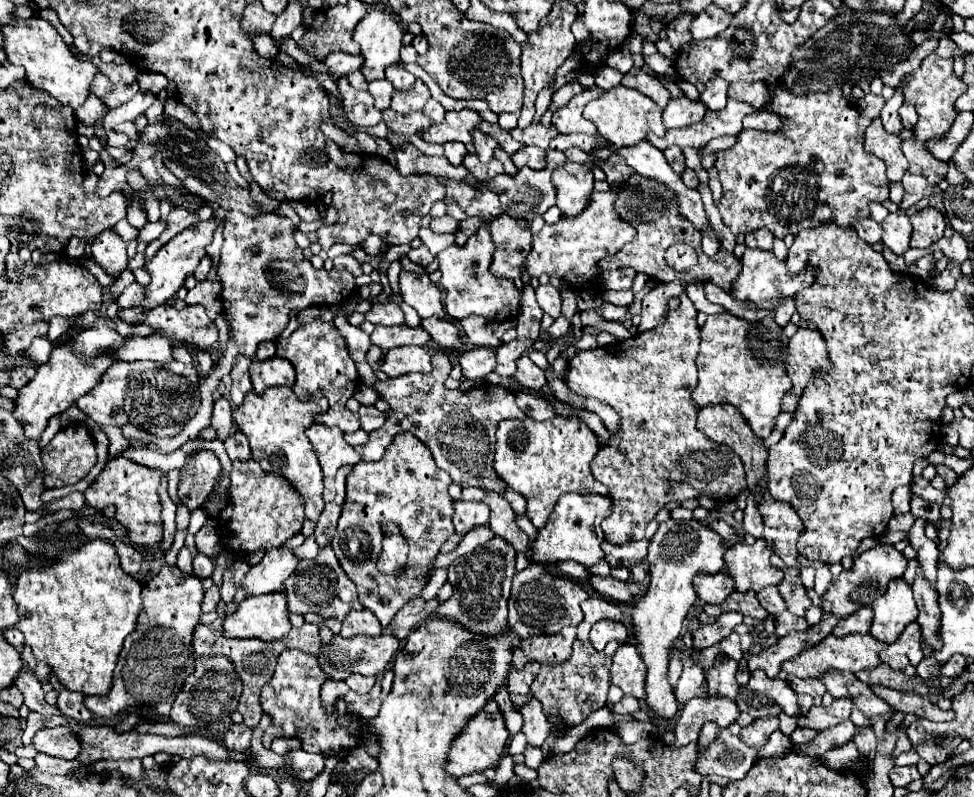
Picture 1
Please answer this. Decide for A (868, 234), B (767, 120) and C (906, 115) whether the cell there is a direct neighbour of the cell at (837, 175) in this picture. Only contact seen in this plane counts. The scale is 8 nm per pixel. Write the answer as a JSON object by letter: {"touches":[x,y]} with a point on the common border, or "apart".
{"A":{"touches":[859,219]},"B":{"touches":[769,131]},"C":"apart"}

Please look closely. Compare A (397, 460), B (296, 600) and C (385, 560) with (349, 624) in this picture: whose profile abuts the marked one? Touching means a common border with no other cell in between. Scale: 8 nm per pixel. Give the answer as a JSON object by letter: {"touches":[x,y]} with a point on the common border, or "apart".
{"A":{"touches":[376,617]},"B":{"touches":[351,611]},"C":"apart"}

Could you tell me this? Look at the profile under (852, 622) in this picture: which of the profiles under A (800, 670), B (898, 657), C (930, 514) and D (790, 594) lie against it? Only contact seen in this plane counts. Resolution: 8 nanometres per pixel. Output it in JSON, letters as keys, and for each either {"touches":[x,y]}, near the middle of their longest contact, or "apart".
{"A":{"touches":[849,634]},"B":"apart","C":"apart","D":"apart"}

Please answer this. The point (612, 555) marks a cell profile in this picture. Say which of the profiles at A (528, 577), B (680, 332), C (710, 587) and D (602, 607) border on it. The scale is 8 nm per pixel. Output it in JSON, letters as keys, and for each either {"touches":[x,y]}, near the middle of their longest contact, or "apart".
{"A":"apart","B":{"touches":[622,543]},"C":"apart","D":"apart"}

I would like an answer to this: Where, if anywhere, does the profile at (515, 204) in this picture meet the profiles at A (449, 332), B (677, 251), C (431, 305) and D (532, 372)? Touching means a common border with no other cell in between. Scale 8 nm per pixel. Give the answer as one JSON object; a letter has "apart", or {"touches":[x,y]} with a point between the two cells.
{"A":"apart","B":"apart","C":"apart","D":"apart"}

